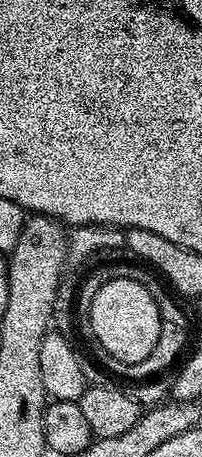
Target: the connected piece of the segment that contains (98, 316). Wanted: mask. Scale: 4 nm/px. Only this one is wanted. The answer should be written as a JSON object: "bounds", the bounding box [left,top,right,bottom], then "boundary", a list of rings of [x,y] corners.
{"bounds":[90,279,163,363],"boundary":[[[115,279],[103,285],[95,293],[90,305],[91,329],[103,349],[115,357],[115,361],[138,363],[143,361],[155,348],[163,320],[155,298],[138,281]]]}

